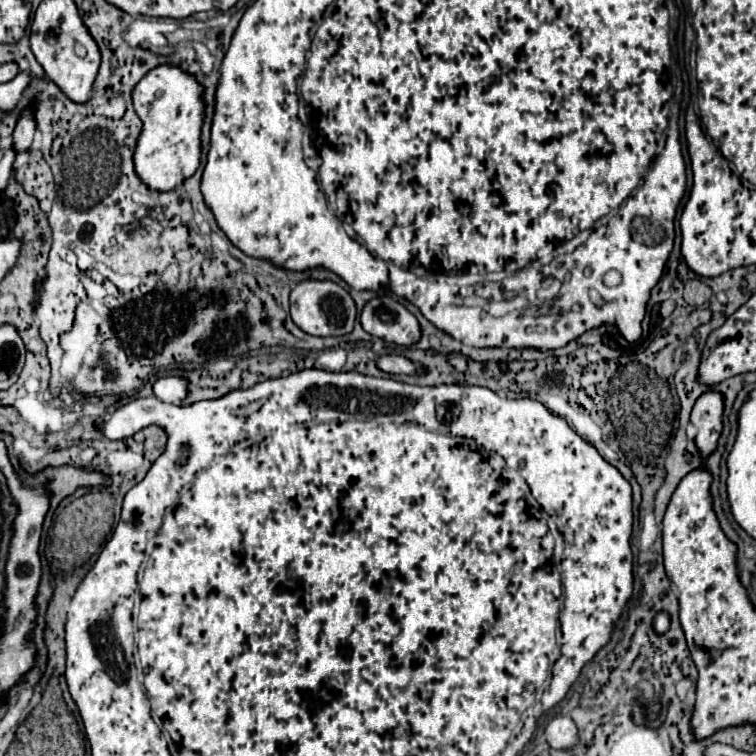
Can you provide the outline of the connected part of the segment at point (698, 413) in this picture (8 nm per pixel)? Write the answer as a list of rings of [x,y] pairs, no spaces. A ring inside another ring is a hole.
[[[715,390],[703,392],[693,406],[691,424],[697,428],[695,446],[703,460],[707,460],[717,450],[717,442],[723,432],[723,410],[725,396]]]

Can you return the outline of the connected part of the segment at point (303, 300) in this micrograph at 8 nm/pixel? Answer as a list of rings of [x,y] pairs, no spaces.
[[[305,280],[291,292],[291,318],[307,334],[313,336],[345,336],[353,330],[357,308],[345,288],[329,280]]]

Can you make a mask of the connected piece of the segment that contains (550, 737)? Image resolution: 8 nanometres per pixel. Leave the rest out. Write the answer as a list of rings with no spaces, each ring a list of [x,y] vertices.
[[[569,716],[553,718],[545,728],[545,738],[551,748],[555,750],[569,750],[579,744],[577,726]]]

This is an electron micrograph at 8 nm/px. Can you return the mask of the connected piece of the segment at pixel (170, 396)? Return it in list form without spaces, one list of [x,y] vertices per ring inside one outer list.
[[[161,378],[155,382],[153,392],[157,398],[165,400],[165,402],[183,402],[187,396],[187,382],[183,378]]]

